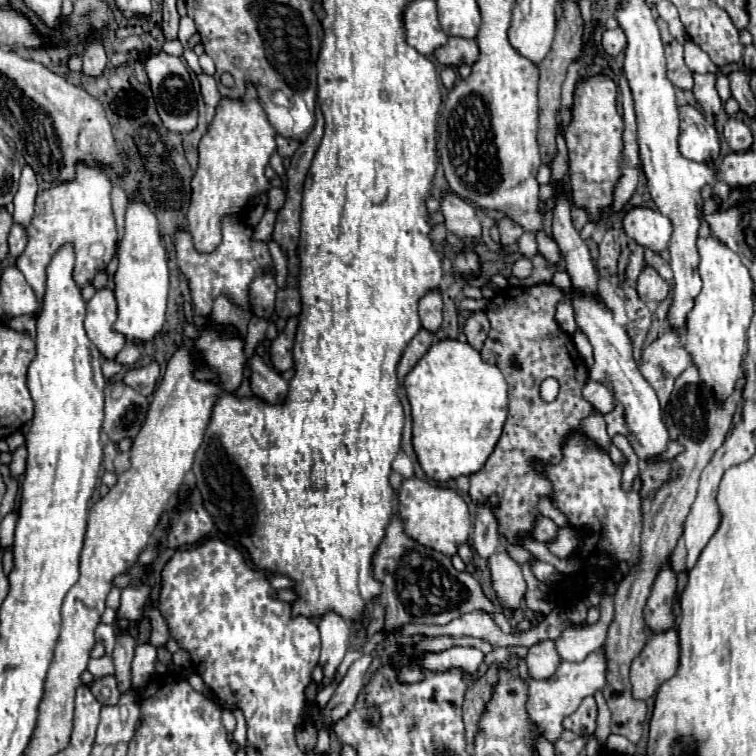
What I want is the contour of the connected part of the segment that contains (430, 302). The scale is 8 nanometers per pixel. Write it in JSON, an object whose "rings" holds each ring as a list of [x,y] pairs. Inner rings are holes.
{"rings":[[[432,290],[420,300],[418,312],[420,312],[422,326],[430,332],[436,332],[442,324],[442,294],[440,294],[440,290]]]}

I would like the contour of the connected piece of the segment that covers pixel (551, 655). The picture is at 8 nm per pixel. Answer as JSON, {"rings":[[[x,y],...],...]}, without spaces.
{"rings":[[[544,640],[544,642],[534,644],[528,652],[528,658],[526,658],[528,672],[534,680],[550,678],[556,672],[560,662],[562,662],[562,658],[558,656],[556,646],[554,646],[552,640]]]}

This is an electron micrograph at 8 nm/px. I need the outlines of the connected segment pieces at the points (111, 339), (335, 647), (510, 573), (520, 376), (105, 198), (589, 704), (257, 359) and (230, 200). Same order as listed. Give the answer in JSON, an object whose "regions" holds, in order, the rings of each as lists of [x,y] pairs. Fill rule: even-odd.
{"regions":[[[[102,288],[94,294],[86,308],[86,332],[102,358],[114,358],[126,344],[126,338],[112,330],[116,322],[116,300],[112,290]]],[[[328,612],[320,618],[318,622],[320,638],[322,638],[322,652],[320,652],[320,666],[324,670],[324,680],[322,684],[330,684],[334,680],[336,668],[342,662],[346,650],[348,650],[348,636],[350,636],[350,624],[334,614]]],[[[494,552],[488,558],[488,570],[498,604],[508,610],[518,610],[526,594],[526,580],[520,564],[512,560],[508,552]]],[[[538,284],[538,286],[510,286],[504,290],[498,290],[496,296],[486,304],[486,314],[490,320],[490,332],[484,342],[484,348],[480,356],[484,356],[484,362],[494,364],[504,374],[508,386],[510,386],[510,410],[508,420],[504,424],[504,432],[490,454],[484,468],[470,476],[470,498],[474,502],[488,504],[490,494],[500,496],[500,506],[494,508],[494,514],[500,522],[500,532],[510,540],[518,542],[518,538],[528,536],[534,524],[534,516],[538,514],[536,502],[540,496],[552,496],[552,484],[550,480],[536,470],[536,464],[558,464],[562,460],[562,442],[570,432],[582,432],[580,420],[584,416],[594,414],[594,408],[584,400],[582,388],[588,380],[588,368],[578,358],[570,344],[570,336],[558,326],[554,318],[556,304],[562,300],[562,290],[554,284]],[[554,376],[560,382],[560,394],[552,402],[544,402],[540,398],[540,384],[544,378]]],[[[78,164],[76,180],[70,184],[56,184],[50,190],[38,194],[36,210],[28,232],[28,244],[22,256],[16,260],[16,268],[26,276],[30,288],[36,292],[36,300],[40,300],[36,316],[40,314],[44,288],[46,288],[46,268],[52,256],[64,246],[72,244],[76,254],[76,264],[72,278],[76,280],[78,288],[84,288],[94,282],[94,276],[102,272],[112,256],[116,254],[116,224],[112,216],[112,202],[110,202],[110,178],[104,170],[88,164]]],[[[586,696],[576,712],[564,718],[564,730],[590,736],[596,730],[596,700],[594,696]]],[[[254,352],[254,356],[250,360],[246,360],[246,366],[250,368],[252,376],[250,376],[250,390],[270,402],[270,404],[280,404],[286,394],[288,394],[288,384],[286,380],[266,364],[266,360]]],[[[246,84],[242,98],[220,98],[216,116],[198,144],[200,162],[190,184],[192,196],[186,220],[198,252],[212,252],[220,244],[220,222],[226,214],[240,212],[256,192],[266,192],[270,188],[270,182],[264,176],[264,168],[270,156],[276,152],[274,136],[276,130],[268,122],[252,84]]]]}

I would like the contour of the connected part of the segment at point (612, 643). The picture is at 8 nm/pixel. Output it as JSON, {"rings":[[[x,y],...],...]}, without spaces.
{"rings":[[[690,364],[678,378],[670,396],[670,402],[666,404],[666,424],[670,438],[684,444],[686,452],[678,454],[672,460],[672,480],[664,484],[656,498],[652,500],[652,508],[644,514],[644,528],[642,528],[642,554],[640,554],[640,564],[634,566],[628,576],[622,578],[616,594],[614,594],[614,620],[608,626],[606,642],[602,646],[604,658],[606,658],[606,684],[602,688],[602,694],[608,702],[608,708],[612,712],[612,732],[626,736],[630,742],[638,742],[642,736],[642,724],[646,718],[646,702],[634,700],[630,692],[630,664],[632,660],[642,652],[644,644],[648,642],[648,634],[644,632],[644,604],[650,596],[652,584],[656,580],[656,574],[660,568],[666,564],[670,558],[678,538],[682,536],[686,516],[690,512],[690,506],[696,498],[698,490],[698,480],[714,452],[722,446],[726,434],[730,432],[732,426],[732,416],[736,412],[736,406],[742,398],[744,390],[744,376],[736,382],[736,388],[732,396],[728,396],[726,402],[718,402],[716,394],[702,384],[698,376],[698,368]]]}

